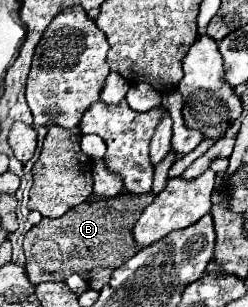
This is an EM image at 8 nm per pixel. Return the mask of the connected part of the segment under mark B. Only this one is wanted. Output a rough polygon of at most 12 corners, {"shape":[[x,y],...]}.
{"shape":[[155,195],[81,203],[25,233],[33,285],[81,275],[95,291],[137,249]]}

